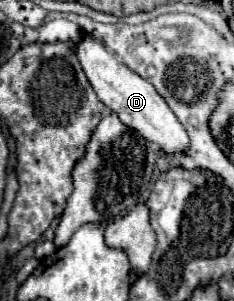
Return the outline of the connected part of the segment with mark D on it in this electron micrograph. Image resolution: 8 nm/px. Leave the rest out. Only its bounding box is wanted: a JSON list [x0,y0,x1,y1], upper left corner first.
[76,36,188,166]

